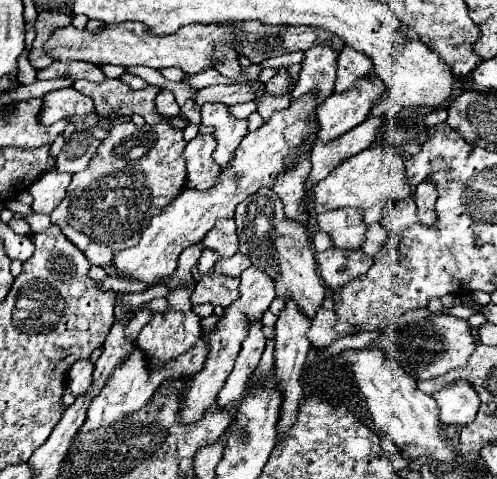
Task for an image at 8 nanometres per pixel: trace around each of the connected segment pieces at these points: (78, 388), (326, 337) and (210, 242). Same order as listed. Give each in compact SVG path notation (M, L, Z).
M84 358L84 360L76 360L68 374L66 374L66 386L74 392L74 396L80 396L82 392L88 390L88 386L92 384L92 372L94 372L94 364Z
M328 296L322 302L322 308L318 310L318 314L312 318L312 326L308 330L308 340L312 342L312 346L316 348L326 348L330 346L334 340L338 340L338 336L334 336L334 324L336 324L336 312L334 312L334 298Z
M218 220L218 224L208 232L208 236L202 242L206 248L216 250L222 258L234 256L238 252L238 236L234 220Z

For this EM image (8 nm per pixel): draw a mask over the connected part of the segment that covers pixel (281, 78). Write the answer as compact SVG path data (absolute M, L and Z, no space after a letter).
M280 68L278 74L270 82L266 82L266 92L270 92L272 96L278 96L288 90L288 82L290 82L290 76L288 76L286 68Z

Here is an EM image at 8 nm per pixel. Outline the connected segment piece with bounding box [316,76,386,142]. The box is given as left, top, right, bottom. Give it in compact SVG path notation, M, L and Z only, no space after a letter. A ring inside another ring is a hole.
M366 76L360 78L350 90L328 96L316 110L320 120L318 140L330 142L364 122L370 110L380 102L384 90L386 84L382 84L382 78Z

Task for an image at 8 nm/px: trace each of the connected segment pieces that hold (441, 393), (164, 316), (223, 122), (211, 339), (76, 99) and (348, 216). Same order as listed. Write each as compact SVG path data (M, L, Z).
M456 380L450 388L438 390L434 398L440 410L440 422L460 428L470 424L480 408L480 398L468 380Z
M194 284L170 290L170 294L166 296L170 308L166 312L154 312L150 322L142 328L136 344L144 350L144 354L148 356L152 366L162 366L162 364L178 358L180 354L188 352L190 346L196 344L196 340L200 336L200 316L196 316L192 312L192 302L190 302L192 292L194 292Z
M204 104L200 108L200 114L202 114L202 124L212 126L216 130L216 134L214 134L216 142L218 142L218 148L214 152L216 164L222 170L230 168L230 162L234 158L238 144L248 134L246 120L236 120L228 112L226 104Z
M250 266L248 270L242 272L240 276L240 298L226 308L224 318L220 318L218 322L218 330L214 332L206 332L206 340L210 344L210 352L206 356L206 364L202 368L202 372L194 374L192 380L188 380L188 386L182 394L182 422L190 424L202 418L202 412L206 412L206 408L210 408L210 404L216 402L216 396L224 384L224 380L228 378L228 374L234 368L234 360L240 352L240 344L246 338L246 326L248 322L258 320L270 306L270 302L276 298L276 290L274 290L274 280L258 270L256 266Z
M74 88L54 90L42 96L42 110L40 110L40 124L50 126L62 118L78 114L80 118L86 114L94 114L94 104L88 96L76 92Z
M338 208L318 216L320 230L328 232L338 248L360 248L364 242L366 224L358 208Z

